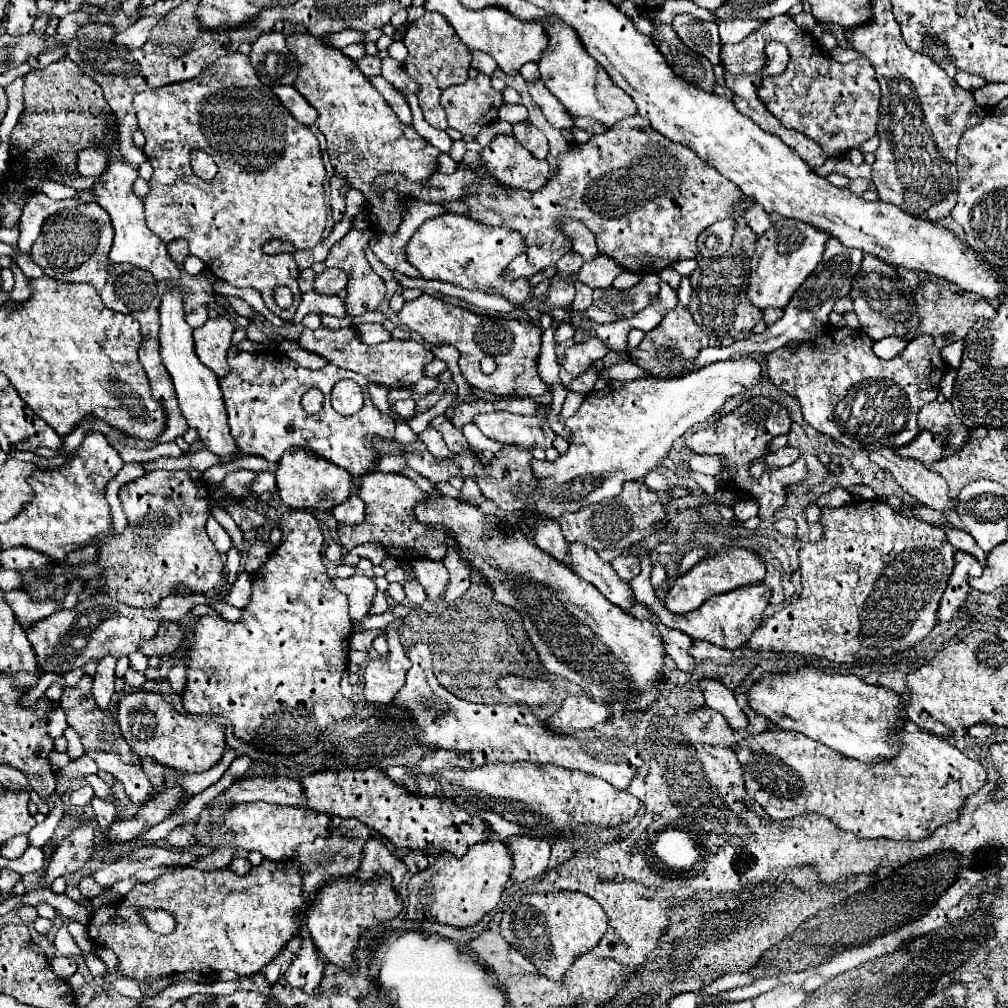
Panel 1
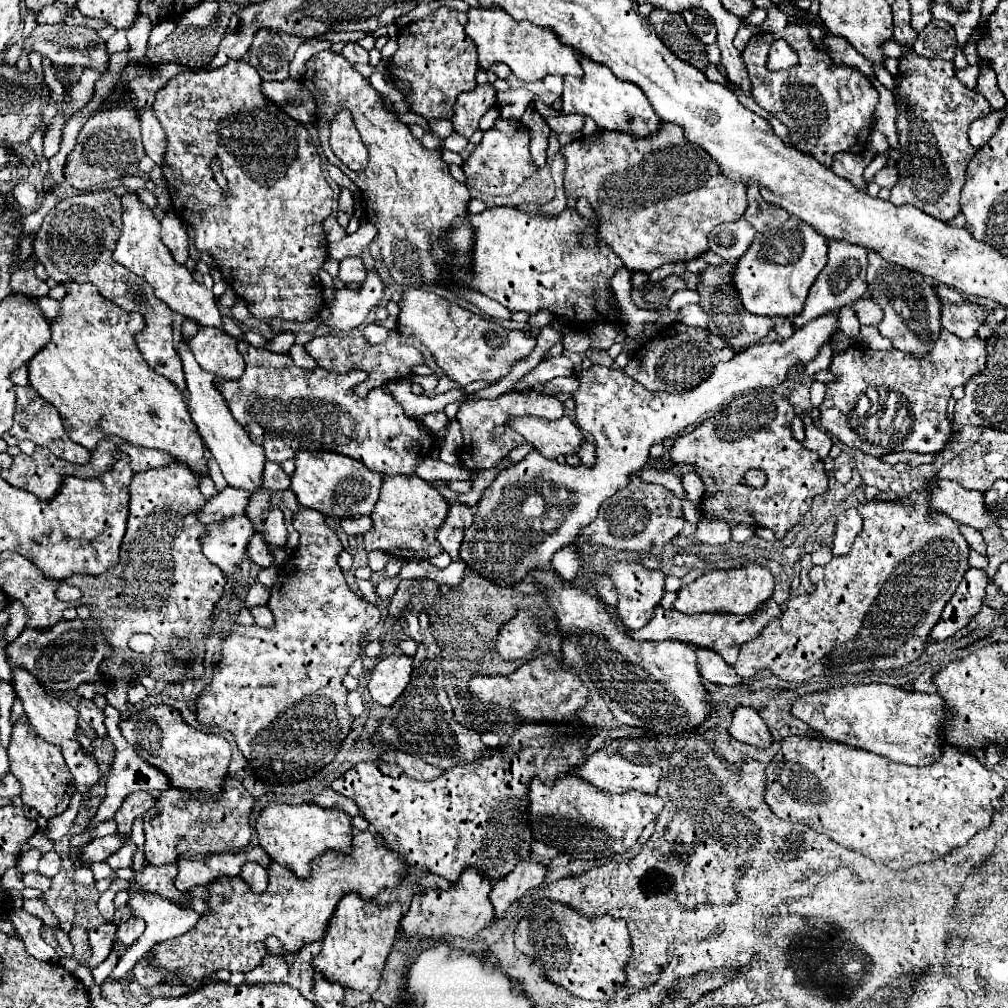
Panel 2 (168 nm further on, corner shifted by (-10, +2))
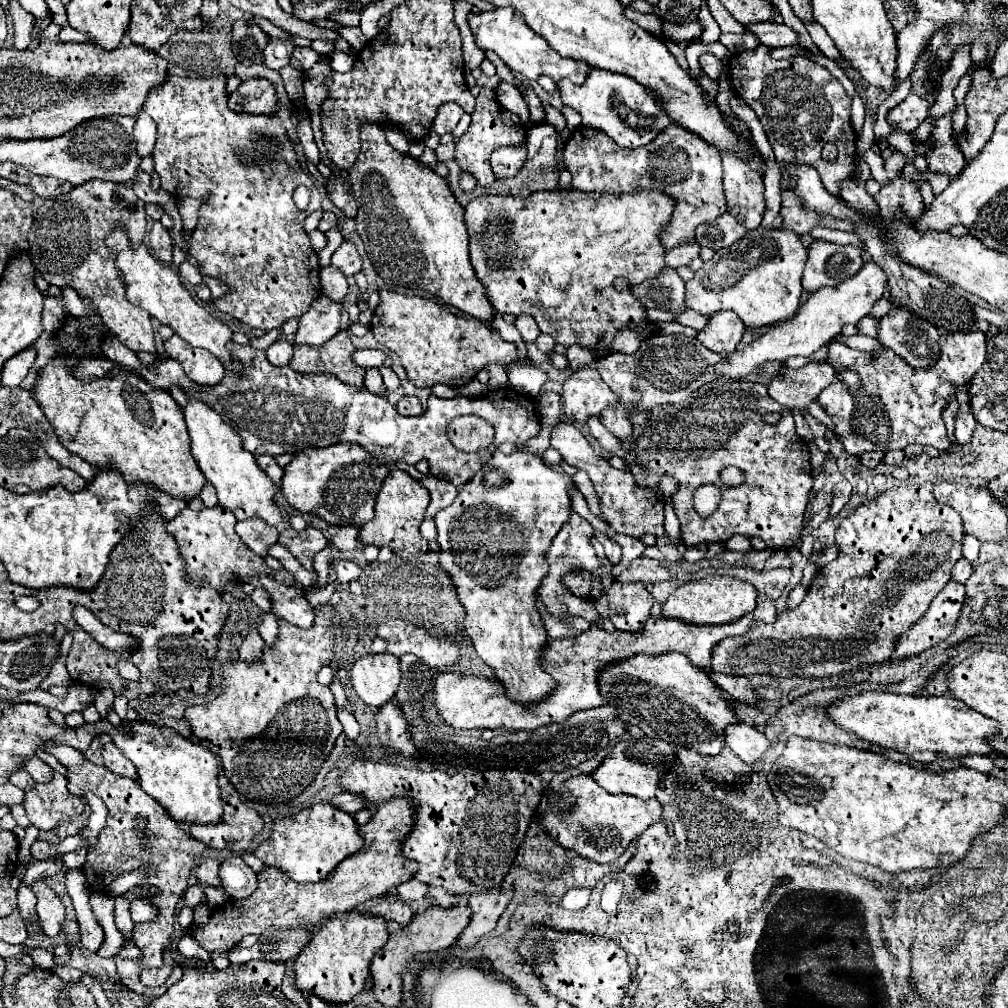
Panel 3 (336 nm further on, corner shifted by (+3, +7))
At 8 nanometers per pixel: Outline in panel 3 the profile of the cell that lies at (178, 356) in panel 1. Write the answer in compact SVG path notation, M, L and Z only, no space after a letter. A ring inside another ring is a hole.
M194 396L186 398L188 402L182 408L182 412L192 440L192 456L198 462L206 480L216 488L218 502L226 506L236 516L236 520L262 518L270 526L282 522L282 514L278 508L274 508L272 502L276 486L258 468L256 458L244 450L244 442L240 440L240 436L230 428L230 424L224 424L224 420L220 420L220 416L212 412L208 406L204 406L200 400L196 400Z

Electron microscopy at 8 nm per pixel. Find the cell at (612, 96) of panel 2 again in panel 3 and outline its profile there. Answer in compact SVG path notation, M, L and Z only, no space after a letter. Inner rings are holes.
M592 68L584 84L572 84L570 80L560 80L558 92L564 106L574 108L582 116L582 124L590 128L600 128L614 138L616 144L626 148L638 148L656 138L668 124L668 116L660 110L652 94L636 84L624 74L614 74L608 70Z

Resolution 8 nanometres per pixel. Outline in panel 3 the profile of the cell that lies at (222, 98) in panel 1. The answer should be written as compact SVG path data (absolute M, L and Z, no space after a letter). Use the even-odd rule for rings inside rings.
M168 76L164 84L158 84L148 92L142 110L158 124L158 140L152 158L160 176L160 188L176 198L204 198L210 192L208 202L200 206L198 226L190 238L190 254L198 260L202 272L220 278L230 288L230 292L216 300L218 310L252 328L270 332L290 318L300 318L310 308L312 298L320 294L318 254L304 230L304 218L320 208L322 194L314 180L302 172L282 120L278 116L246 114L228 108L230 94L226 92L226 82L228 78L224 76ZM300 184L312 190L306 212L298 210L292 200L292 194Z

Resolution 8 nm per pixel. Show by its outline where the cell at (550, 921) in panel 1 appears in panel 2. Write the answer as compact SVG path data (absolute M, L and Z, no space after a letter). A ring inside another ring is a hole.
M539 899L517 923L515 945L521 953L533 957L551 983L561 985L579 999L609 1001L627 983L625 967L633 949L627 925L621 919L587 919L567 909L567 905Z

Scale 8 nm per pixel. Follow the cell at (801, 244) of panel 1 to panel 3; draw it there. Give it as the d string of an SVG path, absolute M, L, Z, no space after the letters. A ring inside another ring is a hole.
M758 228L746 232L744 240L738 240L732 248L718 250L714 258L704 262L696 276L686 282L686 306L704 316L718 310L732 310L750 328L788 320L800 304L800 280L806 258L808 250L792 230Z

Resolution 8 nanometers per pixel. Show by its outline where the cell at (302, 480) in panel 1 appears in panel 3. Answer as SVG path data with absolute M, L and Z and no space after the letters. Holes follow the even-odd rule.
M332 444L328 448L306 448L284 466L282 494L300 512L310 512L328 524L360 526L374 516L376 494L390 466L380 464L358 444Z

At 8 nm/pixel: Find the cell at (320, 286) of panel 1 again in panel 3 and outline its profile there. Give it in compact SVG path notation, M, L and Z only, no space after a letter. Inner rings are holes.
M342 242L342 246L332 254L332 262L334 268L338 268L344 276L354 276L356 272L362 270L362 260L356 252L356 246L352 242Z

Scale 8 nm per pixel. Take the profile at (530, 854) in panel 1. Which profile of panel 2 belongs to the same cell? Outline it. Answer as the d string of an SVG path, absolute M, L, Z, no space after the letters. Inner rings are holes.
M523 861L505 879L497 881L489 893L489 899L495 909L495 921L505 917L509 905L513 905L517 899L521 899L529 889L535 889L537 885L541 885L545 871L547 871L545 865Z

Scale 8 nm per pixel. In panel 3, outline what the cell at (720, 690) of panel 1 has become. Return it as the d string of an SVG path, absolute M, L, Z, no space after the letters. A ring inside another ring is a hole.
M736 722L726 728L726 744L736 756L740 756L748 764L760 760L760 756L770 746L768 738L746 722Z

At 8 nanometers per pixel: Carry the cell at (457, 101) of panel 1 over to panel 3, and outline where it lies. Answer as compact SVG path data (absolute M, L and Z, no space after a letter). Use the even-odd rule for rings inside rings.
M452 102L450 104L442 104L438 108L438 114L436 114L434 122L432 122L434 132L440 134L440 136L446 134L446 132L452 132L456 128L456 124L460 122L462 114L464 114L464 110L460 108L460 104L452 104Z

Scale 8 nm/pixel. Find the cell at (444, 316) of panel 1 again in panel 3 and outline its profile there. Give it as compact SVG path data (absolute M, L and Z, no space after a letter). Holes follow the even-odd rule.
M380 288L380 304L374 310L372 334L374 338L394 350L410 378L420 388L434 384L446 384L460 388L488 364L512 364L518 358L518 346L506 342L500 334L474 318L456 316L430 298L400 294L394 290Z

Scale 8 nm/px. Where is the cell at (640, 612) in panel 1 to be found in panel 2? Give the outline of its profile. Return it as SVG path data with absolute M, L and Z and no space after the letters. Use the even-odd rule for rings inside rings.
M695 649L697 661L701 665L701 677L715 685L741 685L743 677L735 673L731 665L725 665L723 657L717 657L717 653L709 653L707 649Z

